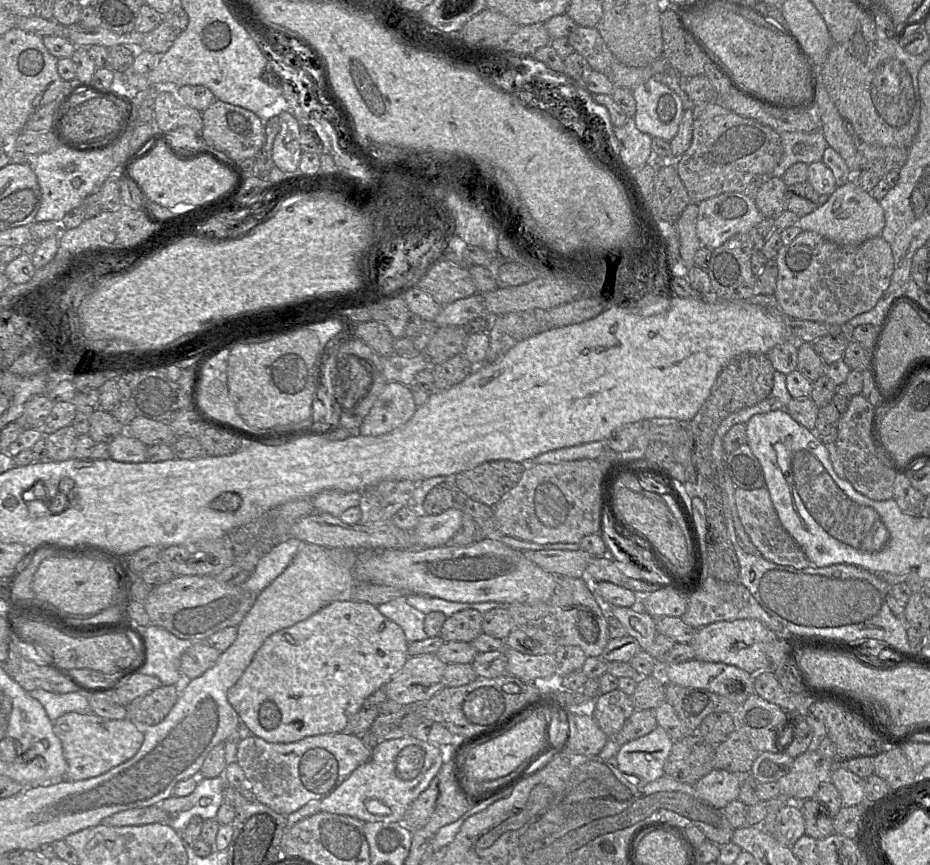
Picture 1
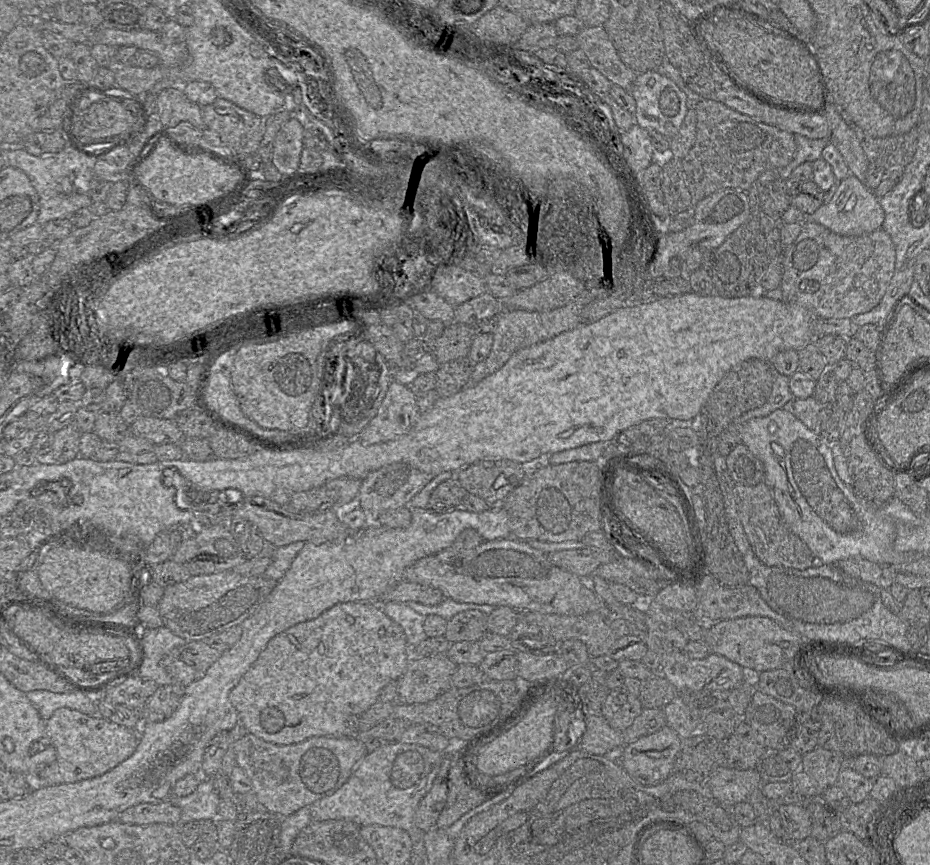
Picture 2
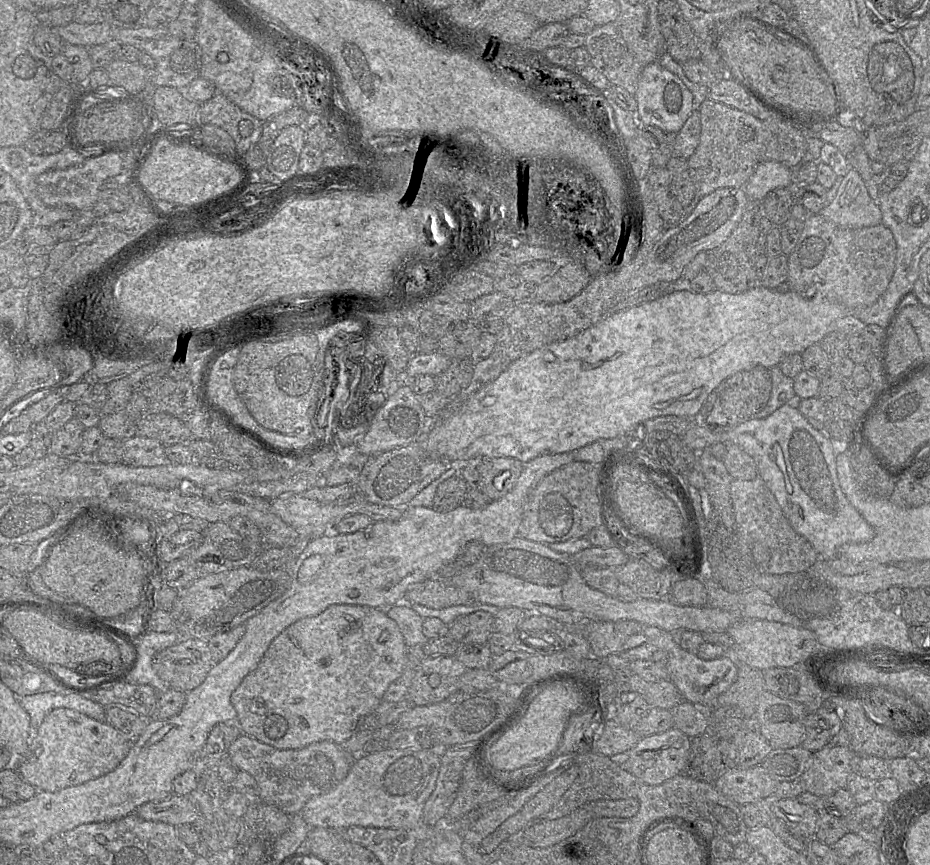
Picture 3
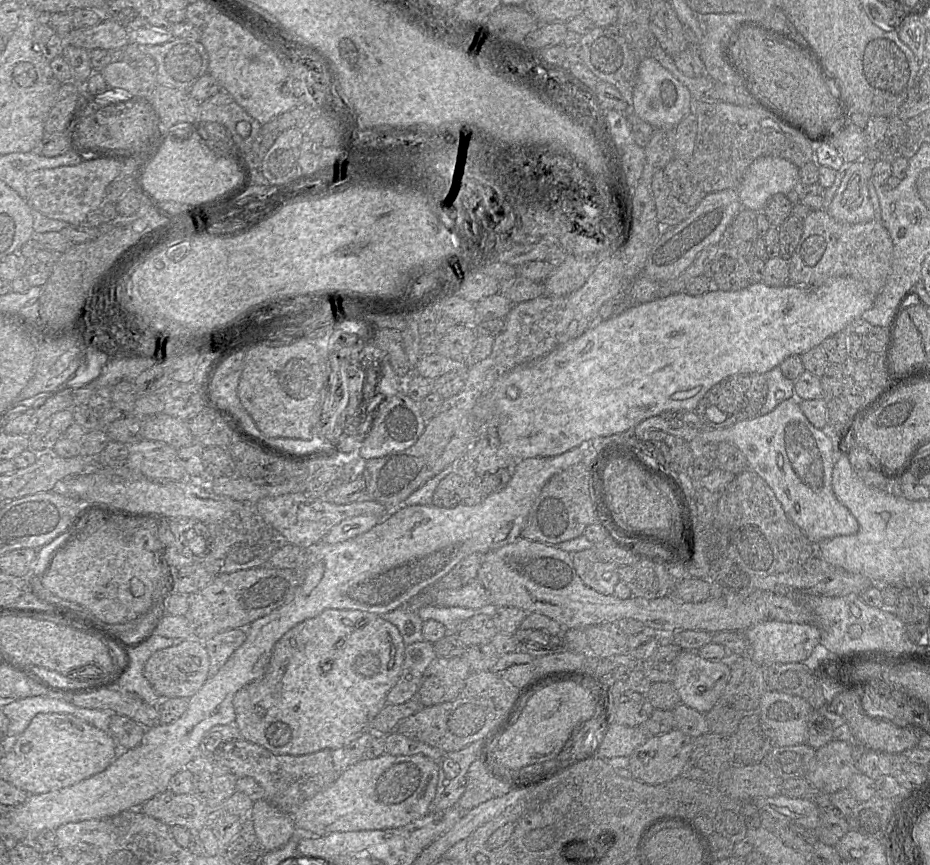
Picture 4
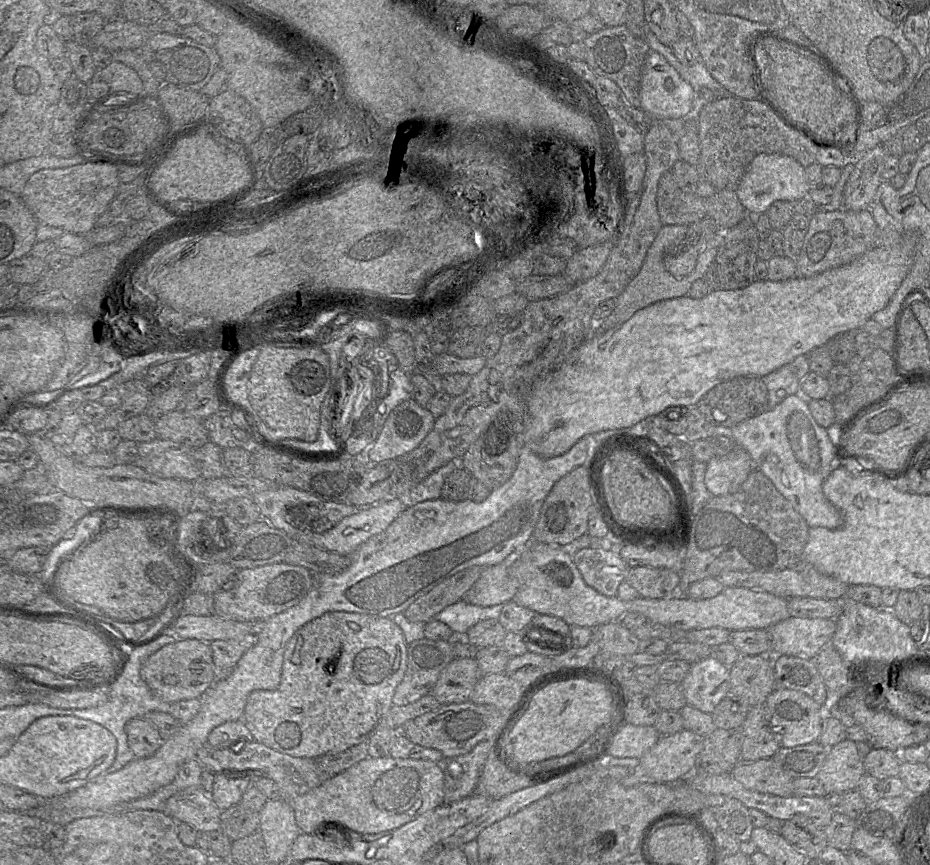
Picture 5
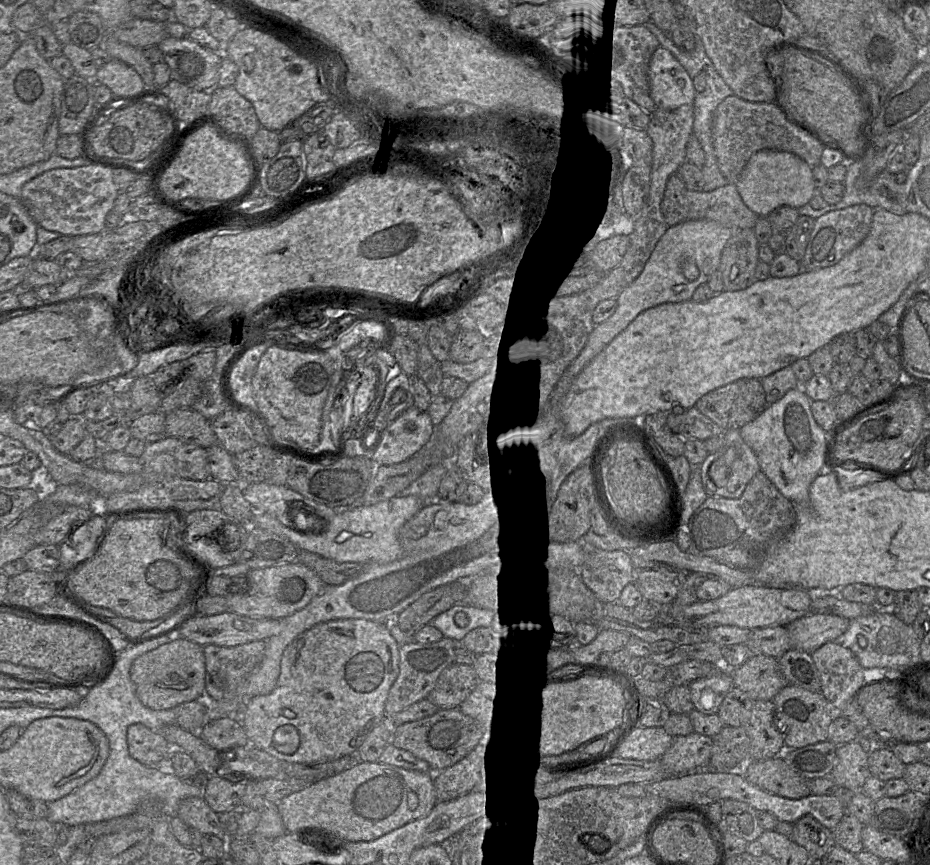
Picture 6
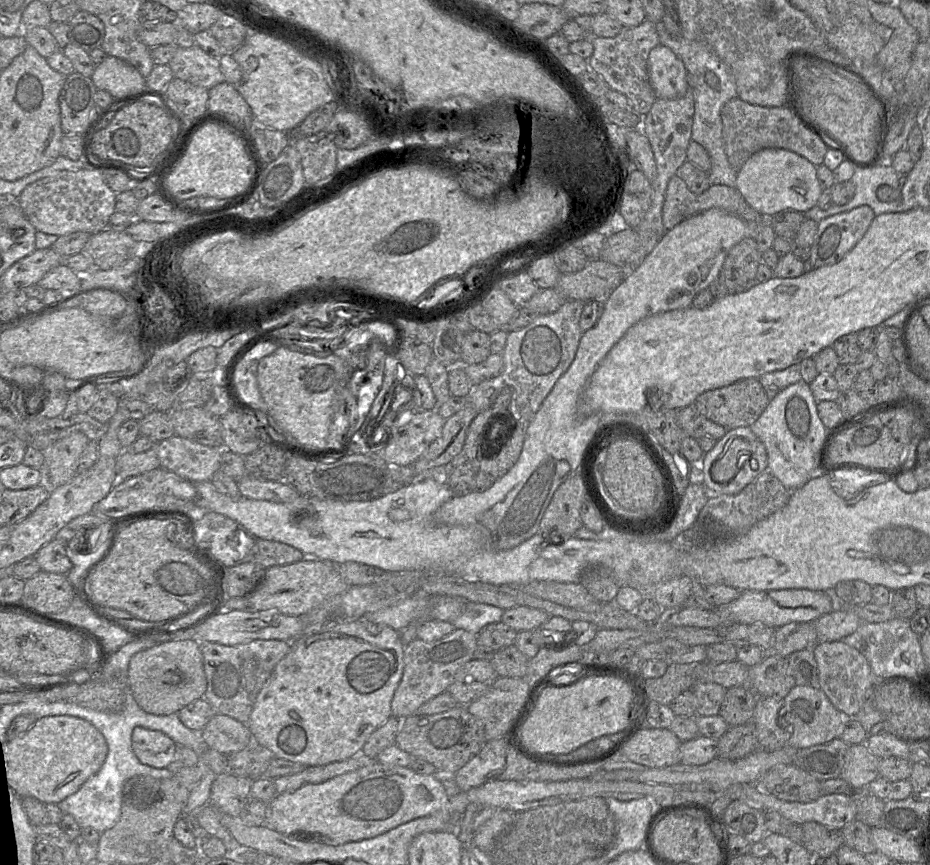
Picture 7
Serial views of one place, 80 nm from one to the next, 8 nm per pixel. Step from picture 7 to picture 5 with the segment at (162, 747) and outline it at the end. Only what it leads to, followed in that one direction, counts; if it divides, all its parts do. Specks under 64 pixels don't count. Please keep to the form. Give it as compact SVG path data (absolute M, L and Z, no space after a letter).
M143 717L129 719L124 730L128 746L135 758L153 755L164 740L159 731Z

